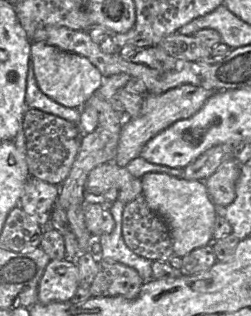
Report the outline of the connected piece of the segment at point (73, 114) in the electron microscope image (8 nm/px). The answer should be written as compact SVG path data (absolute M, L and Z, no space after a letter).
M31 57L28 60L25 103L28 108L38 109L72 122L79 129L80 109L60 105L40 90L35 78Z

